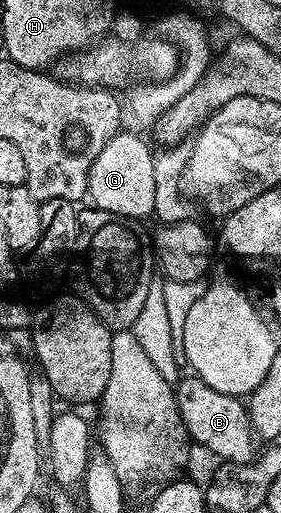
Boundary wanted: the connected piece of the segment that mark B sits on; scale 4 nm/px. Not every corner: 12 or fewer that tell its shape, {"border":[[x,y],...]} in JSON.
{"border":[[202,379],[175,383],[189,439],[228,464],[251,462],[247,405]]}

